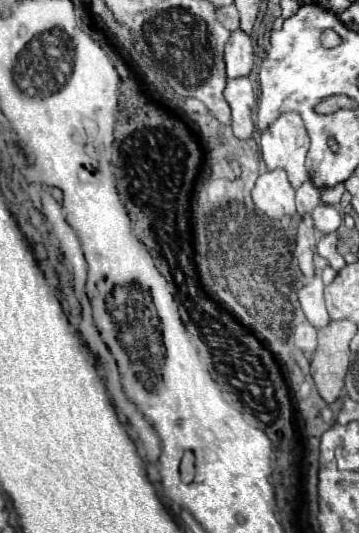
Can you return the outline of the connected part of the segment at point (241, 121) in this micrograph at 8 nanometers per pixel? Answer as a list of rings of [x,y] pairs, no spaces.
[[[249,77],[229,79],[227,89],[225,89],[225,99],[233,111],[233,123],[231,123],[233,133],[239,139],[249,139],[255,131],[251,115],[253,115],[255,103],[257,103],[251,79]]]

